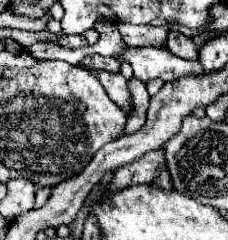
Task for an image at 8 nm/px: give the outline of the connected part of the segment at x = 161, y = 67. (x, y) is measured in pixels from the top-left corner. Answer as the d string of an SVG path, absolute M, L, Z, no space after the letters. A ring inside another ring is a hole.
M153 45L135 47L135 49L127 49L121 55L115 55L115 59L119 59L121 63L123 61L129 63L133 67L135 77L141 79L143 83L151 79L161 79L169 83L185 75L203 73L203 67L199 61L179 59L177 55L169 53L167 47L153 47Z

